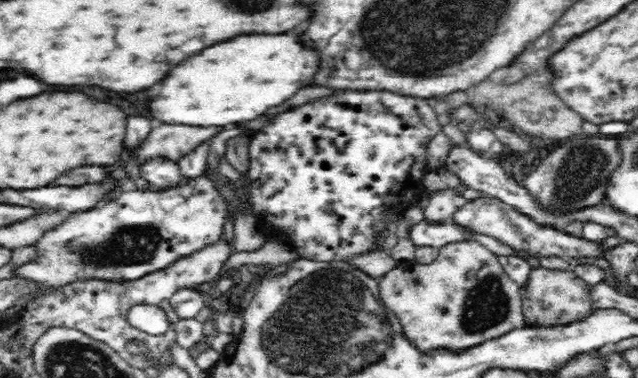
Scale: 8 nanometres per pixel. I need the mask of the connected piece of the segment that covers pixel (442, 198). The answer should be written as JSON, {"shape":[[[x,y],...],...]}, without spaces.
{"shape":[[[442,190],[430,195],[424,210],[424,221],[428,224],[451,222],[460,207],[468,201],[454,190]]]}

